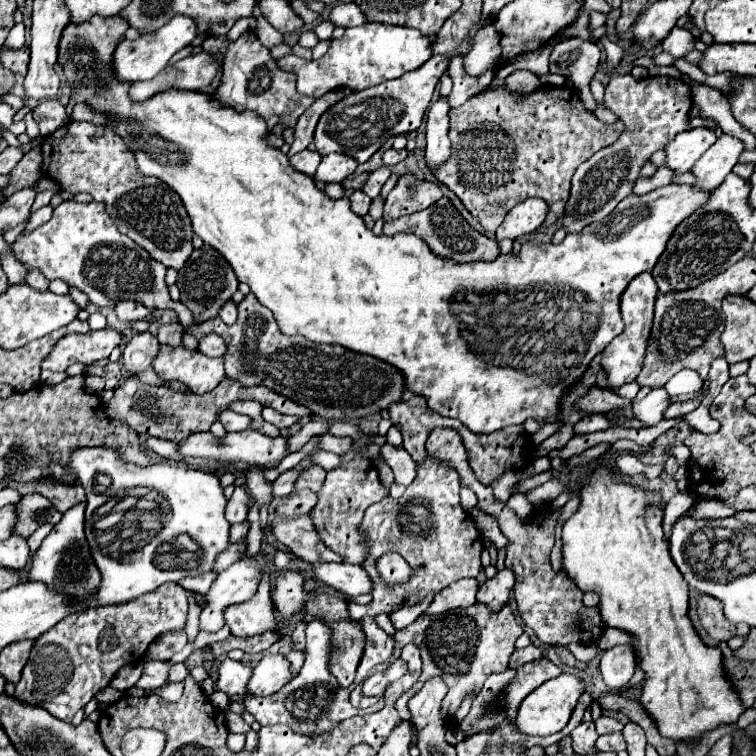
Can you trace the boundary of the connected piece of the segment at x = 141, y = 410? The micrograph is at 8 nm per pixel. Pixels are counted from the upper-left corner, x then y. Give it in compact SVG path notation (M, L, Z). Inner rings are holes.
M130 376L128 380L124 380L114 390L114 396L104 406L104 410L108 412L110 420L120 420L142 436L156 436L156 438L164 438L164 440L172 440L172 442L178 440L180 442L186 436L190 436L192 432L208 432L212 422L216 420L216 414L220 410L228 408L228 404L234 402L234 400L258 400L260 404L272 406L282 414L310 416L308 408L304 408L302 404L296 404L294 400L288 400L286 396L280 396L280 394L272 392L270 388L262 388L262 386L244 388L240 382L234 382L230 378L224 378L218 384L218 388L214 388L208 394L178 394L178 392L168 390L166 386L142 384L136 376Z

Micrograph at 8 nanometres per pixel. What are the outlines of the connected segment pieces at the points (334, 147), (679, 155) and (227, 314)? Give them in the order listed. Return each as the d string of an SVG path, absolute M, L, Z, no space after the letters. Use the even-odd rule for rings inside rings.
M432 56L426 64L396 80L388 80L384 84L342 98L334 108L330 108L320 118L314 134L316 150L322 156L330 152L344 152L352 156L358 164L364 164L380 146L386 144L388 138L418 130L424 112L430 104L430 98L434 94L434 88L446 68L448 68L446 56Z
M690 128L680 132L674 142L670 142L666 146L666 156L668 162L666 166L670 166L672 170L678 172L690 172L692 164L696 164L696 160L700 160L700 156L718 140L716 132L710 128Z
M230 300L230 302L226 302L224 306L222 306L222 310L220 310L220 314L218 314L228 326L232 326L234 322L236 322L236 304Z

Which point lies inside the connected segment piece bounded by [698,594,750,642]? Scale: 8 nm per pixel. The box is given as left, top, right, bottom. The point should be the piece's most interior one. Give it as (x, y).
(710, 613)

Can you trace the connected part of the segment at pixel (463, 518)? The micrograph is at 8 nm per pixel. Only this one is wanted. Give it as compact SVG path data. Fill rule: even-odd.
M424 460L418 466L414 482L406 488L404 496L392 498L384 496L384 500L366 508L364 520L360 524L360 534L364 536L368 546L368 556L364 560L364 568L372 578L372 602L356 604L348 602L350 620L358 622L362 616L376 616L380 612L392 614L402 606L414 606L422 602L430 592L438 594L448 584L460 578L476 578L482 570L480 552L484 548L482 536L476 530L470 516L460 506L458 488L460 476L456 476L456 468L448 468L448 464L436 464L436 460ZM384 552L400 552L400 555L414 568L408 584L386 586L378 572L374 570L374 558Z

